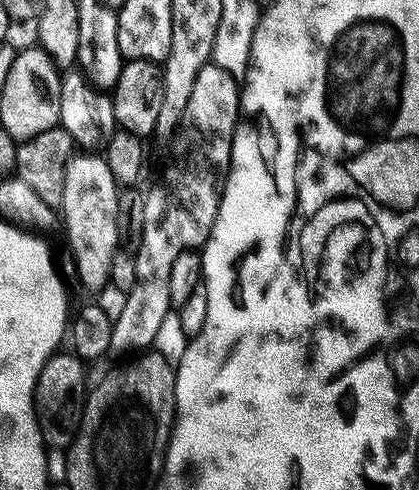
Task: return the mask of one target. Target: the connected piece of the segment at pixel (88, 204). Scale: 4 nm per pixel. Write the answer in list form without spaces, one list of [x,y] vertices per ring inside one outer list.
[[[78,153],[70,160],[66,169],[64,201],[60,215],[66,218],[66,239],[74,254],[74,265],[78,269],[78,279],[94,293],[107,290],[112,273],[112,257],[120,249],[118,246],[118,226],[116,209],[120,188],[108,173],[105,158],[94,153]]]

